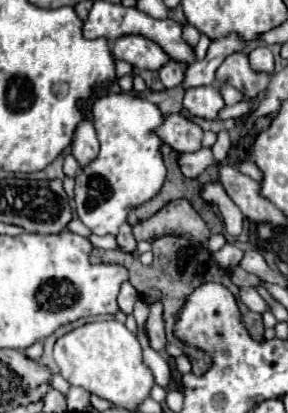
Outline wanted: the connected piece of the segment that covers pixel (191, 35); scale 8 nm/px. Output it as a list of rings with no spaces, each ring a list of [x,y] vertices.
[[[184,24],[184,32],[182,32],[182,40],[190,46],[190,48],[196,48],[196,44],[198,44],[198,38],[200,38],[200,32],[194,28],[194,26],[190,26],[190,24]]]

